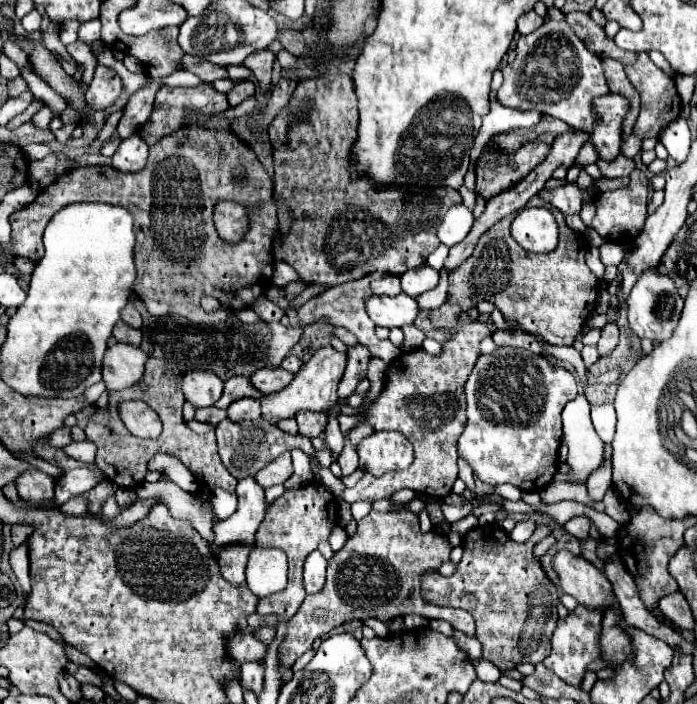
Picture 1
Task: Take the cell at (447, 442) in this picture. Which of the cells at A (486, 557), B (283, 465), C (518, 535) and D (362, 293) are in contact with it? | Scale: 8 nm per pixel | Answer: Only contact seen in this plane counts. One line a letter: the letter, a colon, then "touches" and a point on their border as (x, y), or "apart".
A: apart
B: apart
C: apart
D: touches (394, 358)

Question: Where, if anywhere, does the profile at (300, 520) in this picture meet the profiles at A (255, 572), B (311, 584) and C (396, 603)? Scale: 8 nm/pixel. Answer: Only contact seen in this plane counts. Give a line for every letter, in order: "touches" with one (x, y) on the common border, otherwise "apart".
A: touches (286, 569)
B: touches (303, 569)
C: touches (298, 607)

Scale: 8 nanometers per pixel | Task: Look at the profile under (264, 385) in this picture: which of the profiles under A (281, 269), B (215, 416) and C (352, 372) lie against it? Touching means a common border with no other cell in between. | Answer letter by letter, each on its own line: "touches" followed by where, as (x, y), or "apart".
A: apart
B: apart
C: apart

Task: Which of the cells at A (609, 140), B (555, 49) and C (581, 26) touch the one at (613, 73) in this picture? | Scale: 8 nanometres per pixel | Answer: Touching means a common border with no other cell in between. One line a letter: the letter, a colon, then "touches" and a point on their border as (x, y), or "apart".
A: touches (627, 111)
B: touches (605, 77)
C: touches (615, 58)

